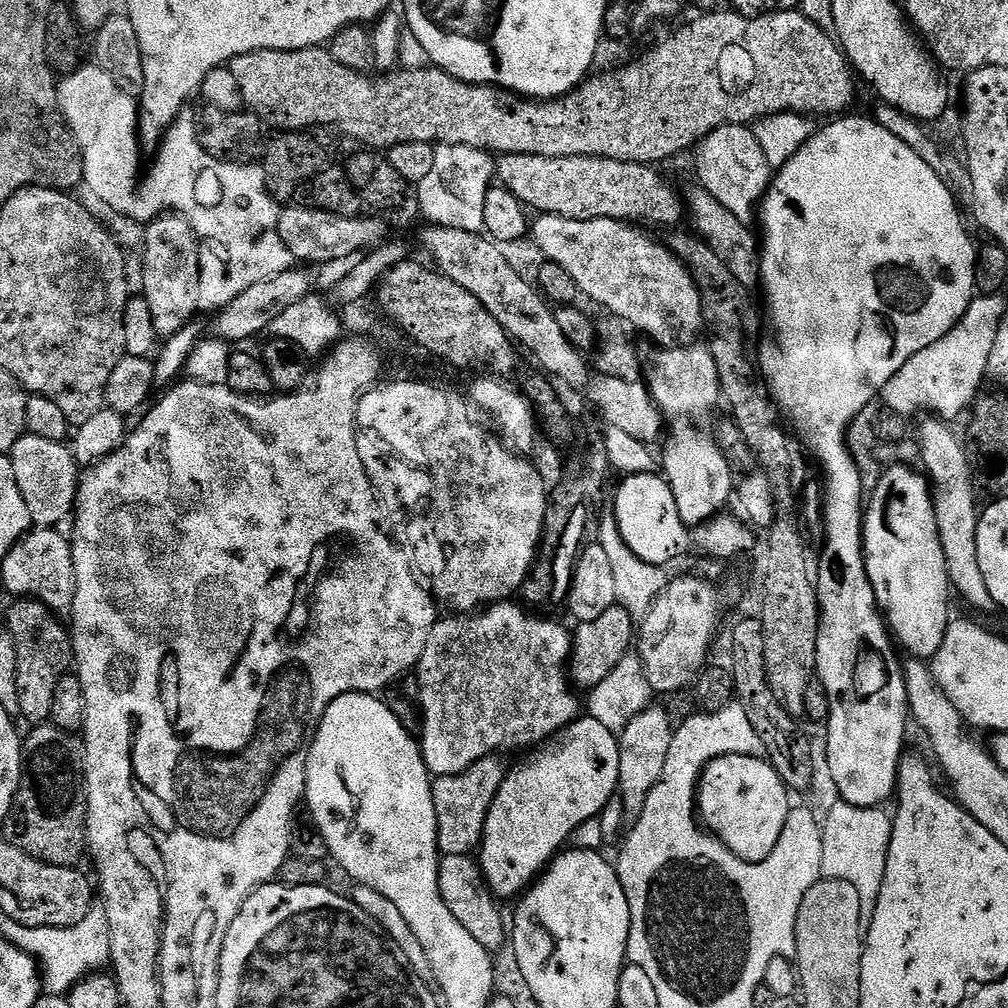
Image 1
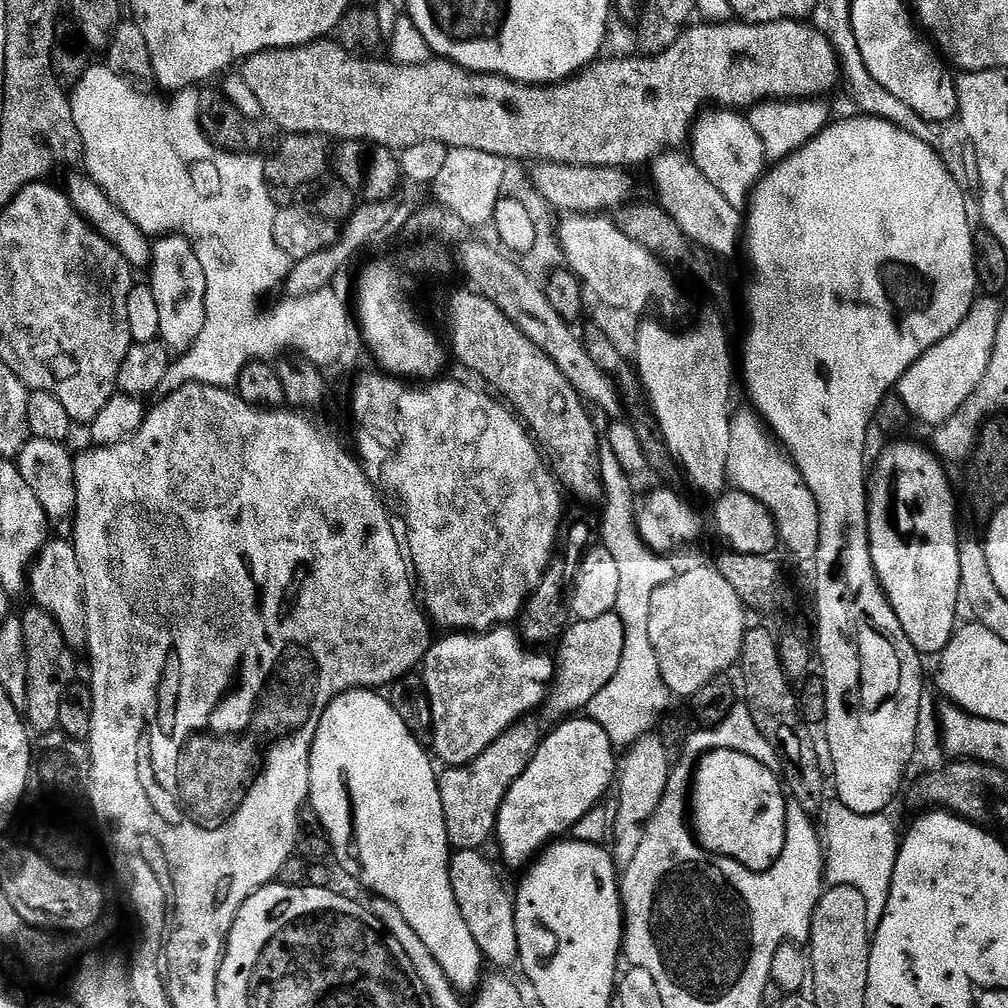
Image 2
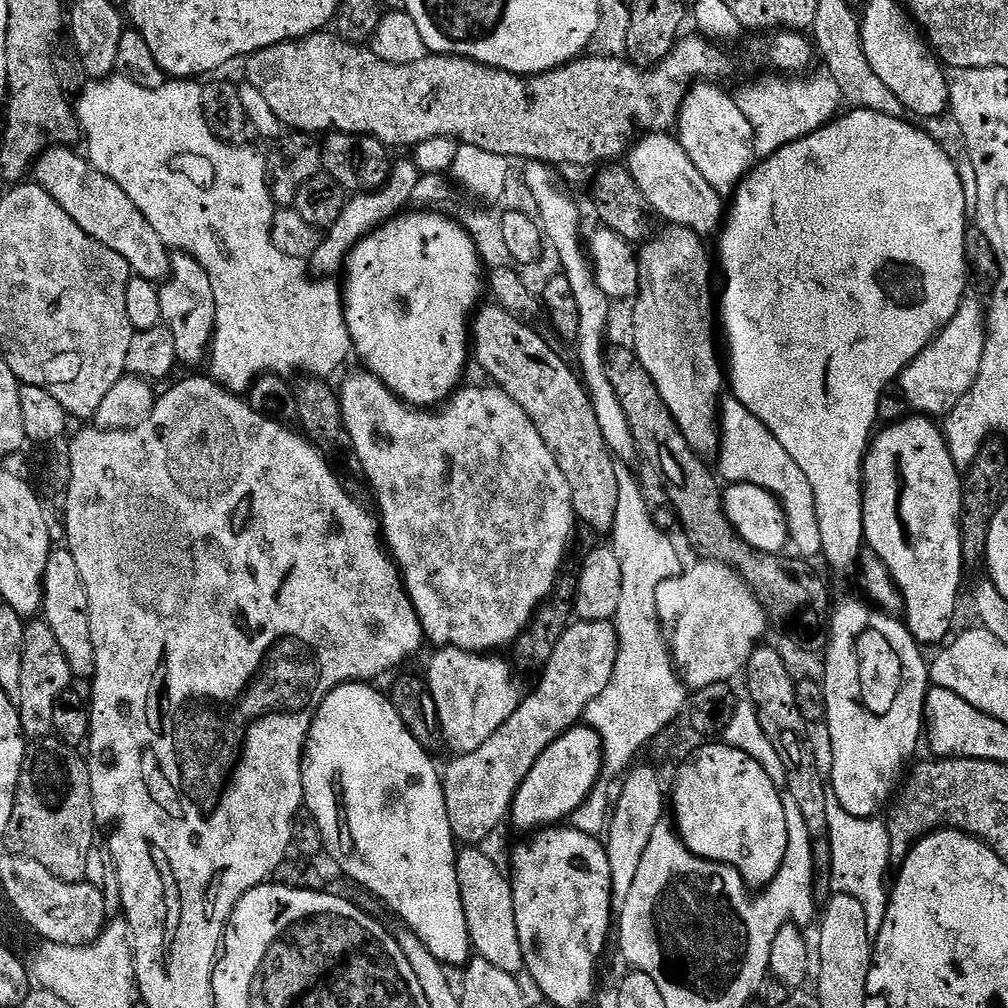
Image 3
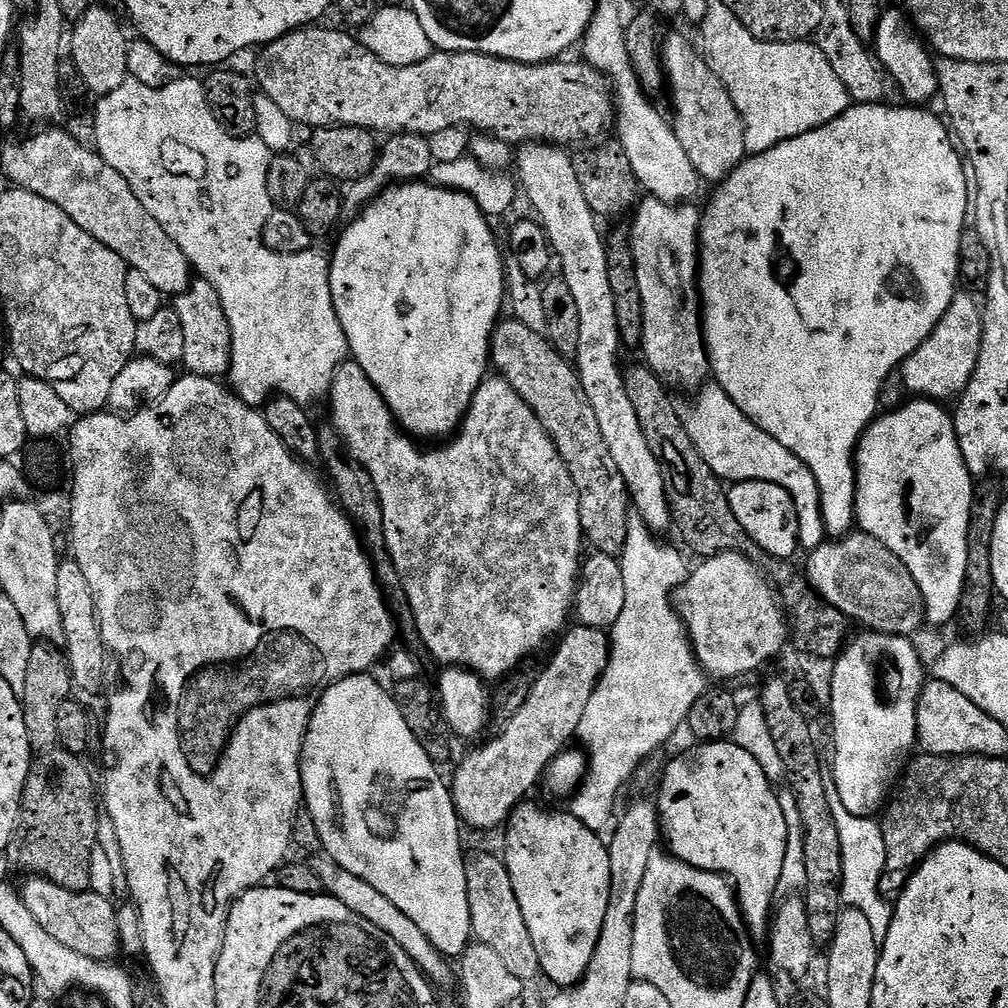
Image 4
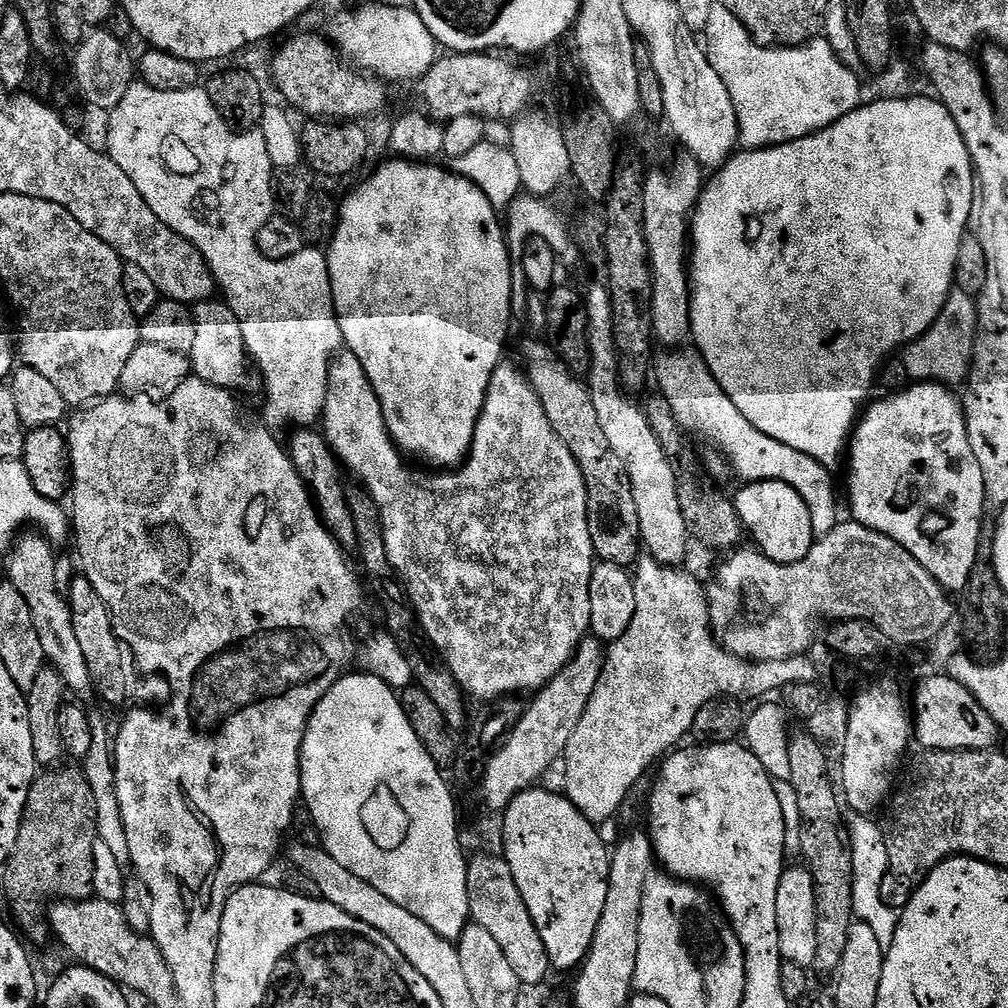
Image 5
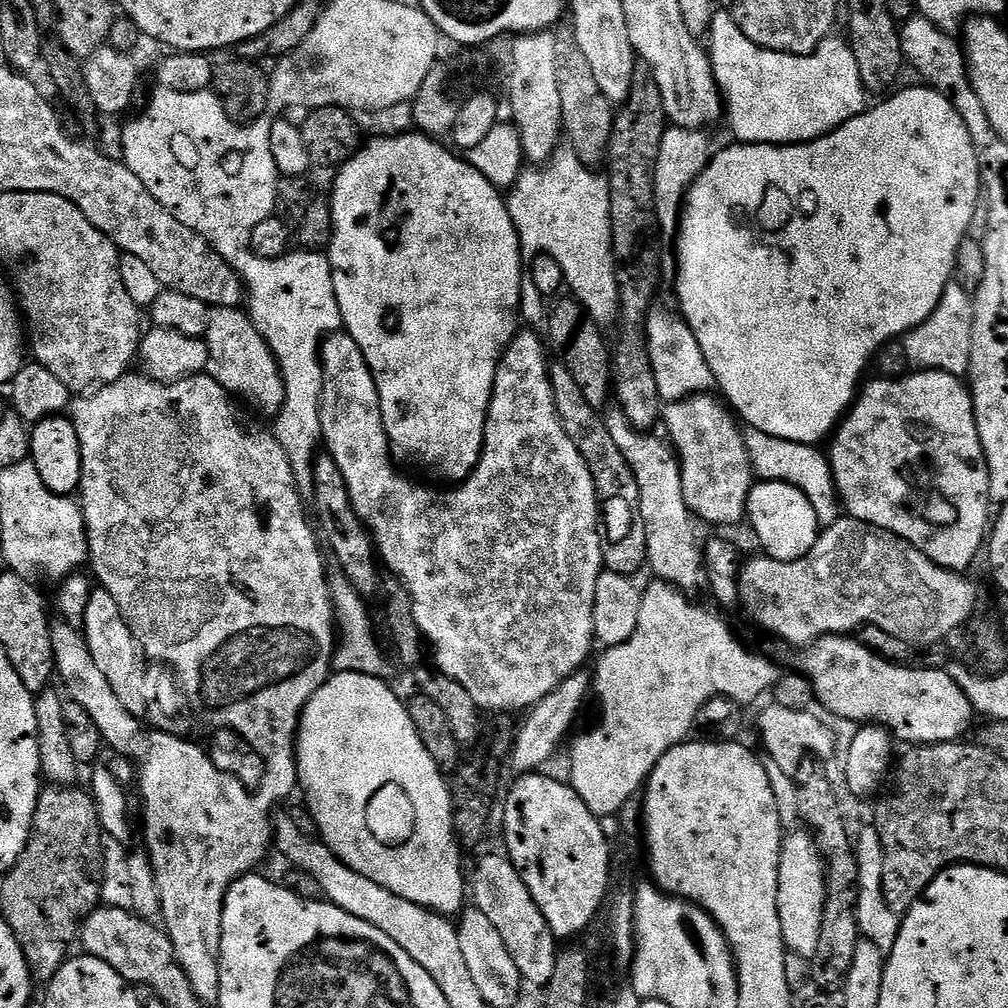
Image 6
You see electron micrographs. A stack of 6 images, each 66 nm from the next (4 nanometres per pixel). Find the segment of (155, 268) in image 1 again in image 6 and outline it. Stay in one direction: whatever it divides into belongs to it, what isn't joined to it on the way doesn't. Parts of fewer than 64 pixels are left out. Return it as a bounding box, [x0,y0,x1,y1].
[206,307,284,418]

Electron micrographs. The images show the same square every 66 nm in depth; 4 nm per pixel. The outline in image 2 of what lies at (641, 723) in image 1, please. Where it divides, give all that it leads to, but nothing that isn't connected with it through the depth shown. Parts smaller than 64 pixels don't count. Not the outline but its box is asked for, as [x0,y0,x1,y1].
[610,734,670,858]

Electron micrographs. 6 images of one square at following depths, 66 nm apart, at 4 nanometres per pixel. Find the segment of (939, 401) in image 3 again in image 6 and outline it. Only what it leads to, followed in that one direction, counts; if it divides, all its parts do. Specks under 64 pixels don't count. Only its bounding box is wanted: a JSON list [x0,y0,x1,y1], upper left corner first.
[903,282,973,377]

